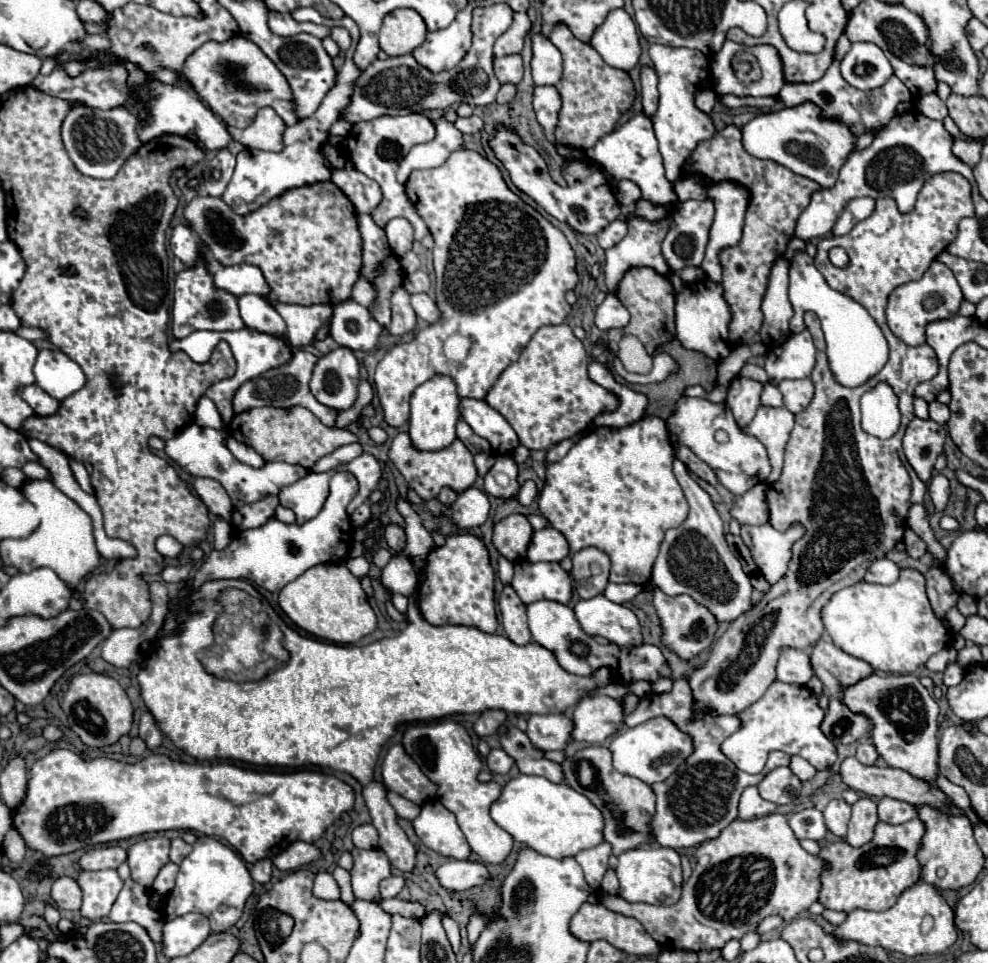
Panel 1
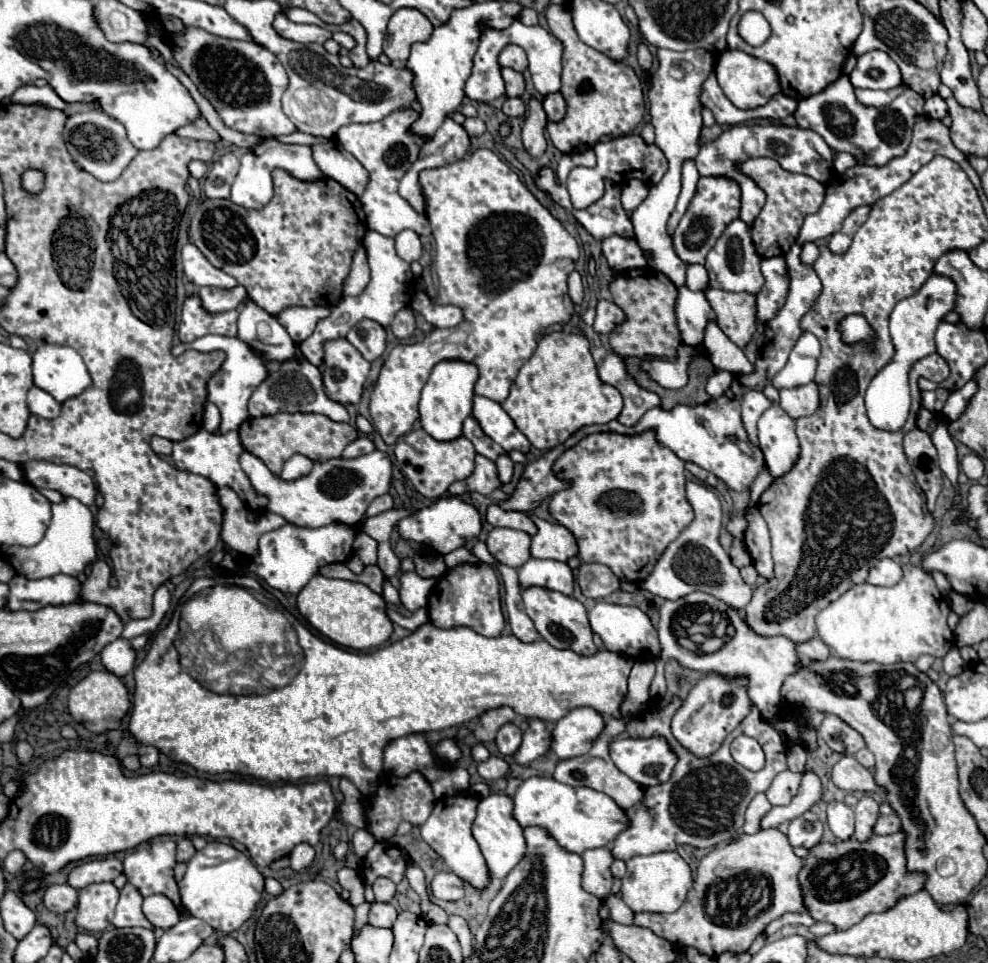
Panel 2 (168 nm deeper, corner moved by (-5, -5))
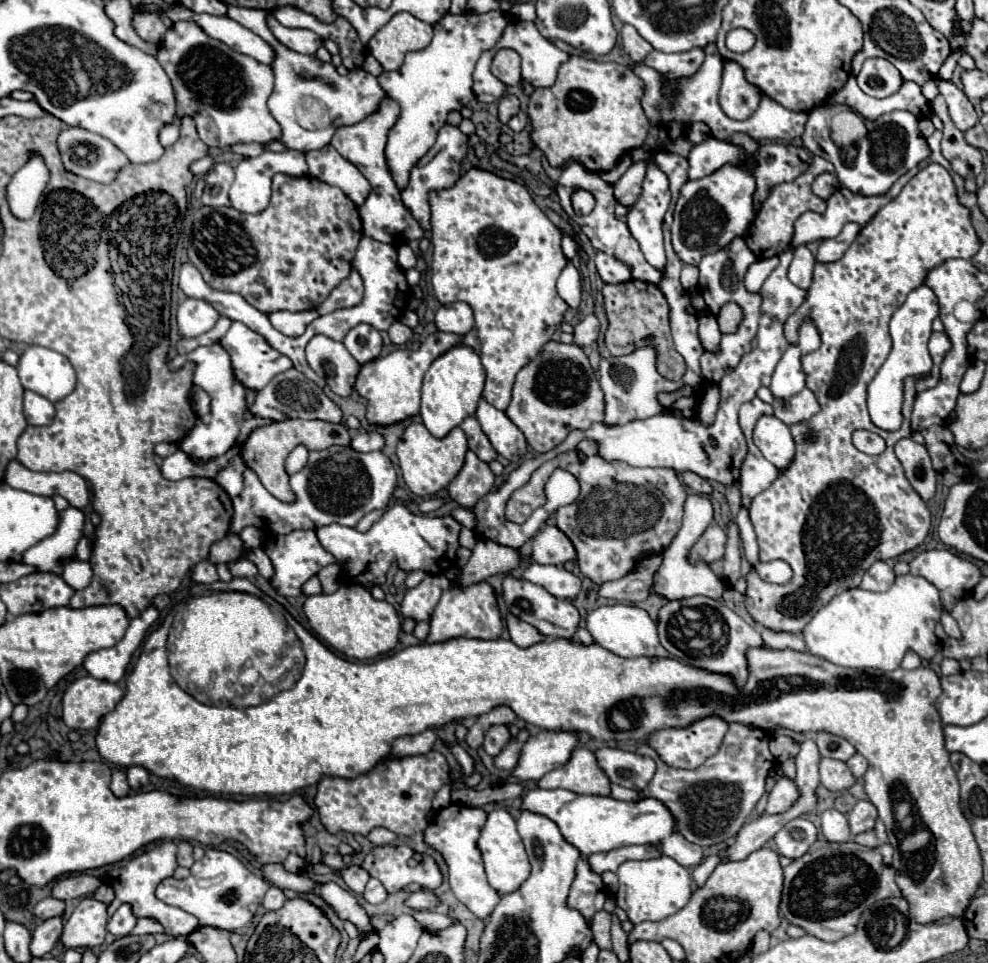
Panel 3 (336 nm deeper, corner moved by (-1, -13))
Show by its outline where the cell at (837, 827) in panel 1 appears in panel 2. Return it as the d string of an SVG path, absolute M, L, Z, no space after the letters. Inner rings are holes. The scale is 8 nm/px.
M831 802L827 808L827 820L831 832L839 840L849 840L853 836L853 808L843 802Z

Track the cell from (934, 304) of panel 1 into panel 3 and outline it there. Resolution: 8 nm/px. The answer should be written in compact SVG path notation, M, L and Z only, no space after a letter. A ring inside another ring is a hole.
M919 286L915 288L903 306L899 306L891 318L889 324L889 334L893 340L893 348L891 354L887 356L887 360L883 362L883 366L879 368L877 376L871 380L871 384L867 386L867 408L869 408L869 416L871 422L881 428L881 430L899 430L901 422L903 422L903 382L907 376L919 376L919 374L927 374L933 366L927 342L931 338L931 324L933 320L939 316L939 300L935 296L935 292L929 286Z

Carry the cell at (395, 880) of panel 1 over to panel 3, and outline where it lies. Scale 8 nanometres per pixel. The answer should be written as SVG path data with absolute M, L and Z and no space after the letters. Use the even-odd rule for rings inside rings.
M371 878L367 888L365 888L365 894L363 898L369 902L369 904L381 904L385 898L387 898L387 890L383 890L383 884L377 880L377 878Z

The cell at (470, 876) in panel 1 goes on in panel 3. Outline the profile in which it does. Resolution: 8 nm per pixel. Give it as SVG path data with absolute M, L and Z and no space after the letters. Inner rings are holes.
M431 890L415 892L407 900L407 906L411 906L413 910L433 910L437 904L439 904L439 898Z

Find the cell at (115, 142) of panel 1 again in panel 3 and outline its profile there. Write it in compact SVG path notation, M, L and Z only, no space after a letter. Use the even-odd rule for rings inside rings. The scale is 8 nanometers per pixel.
M67 128L59 134L59 152L61 152L61 160L65 164L65 168L81 178L87 178L87 180L95 180L95 182L101 182L101 184L111 184L119 170L129 164L129 158L107 138L99 136L99 134L91 134L89 130L83 130L83 128Z

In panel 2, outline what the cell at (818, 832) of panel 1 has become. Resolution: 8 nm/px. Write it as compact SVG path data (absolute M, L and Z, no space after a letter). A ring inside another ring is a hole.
M807 812L799 818L795 818L787 830L787 838L789 838L791 846L813 848L821 842L821 836L823 836L823 824L819 822L819 818L813 812Z

